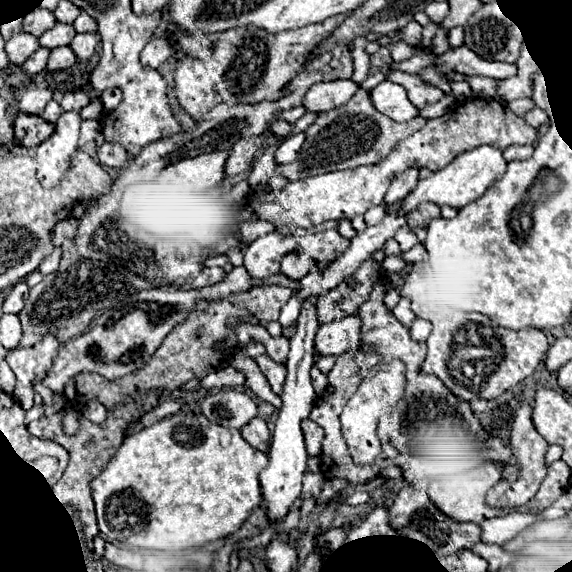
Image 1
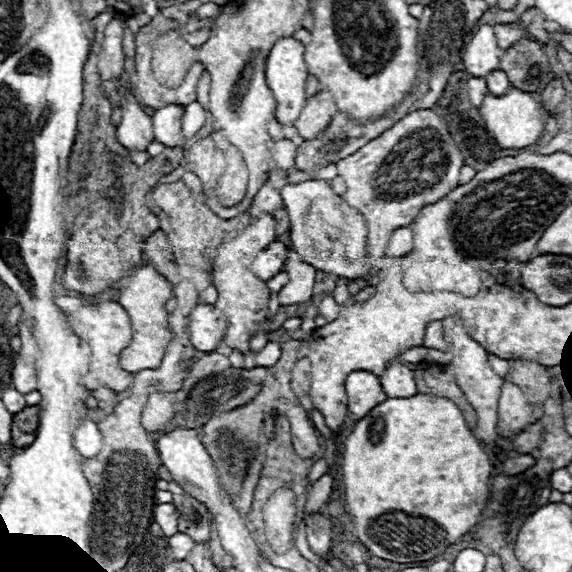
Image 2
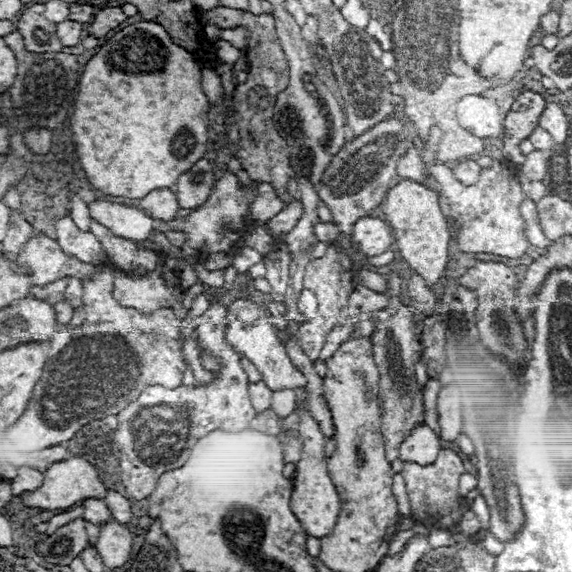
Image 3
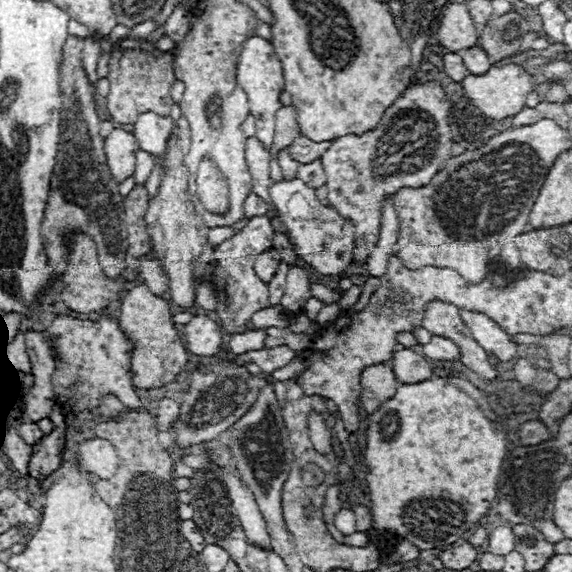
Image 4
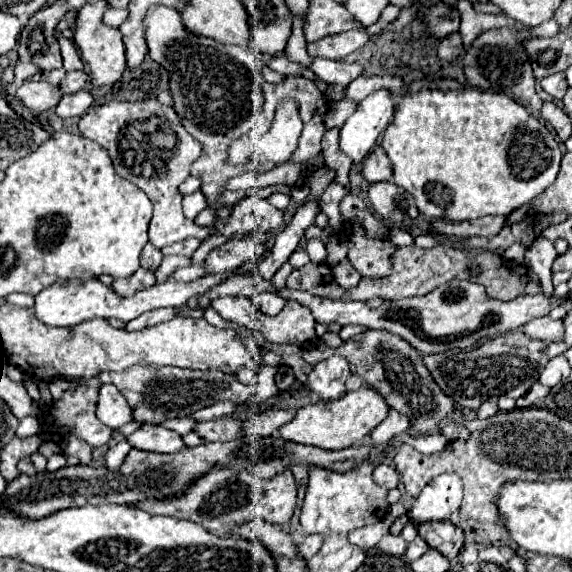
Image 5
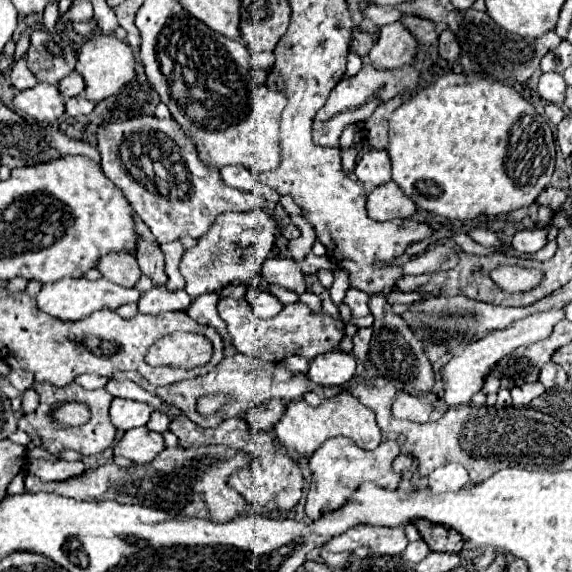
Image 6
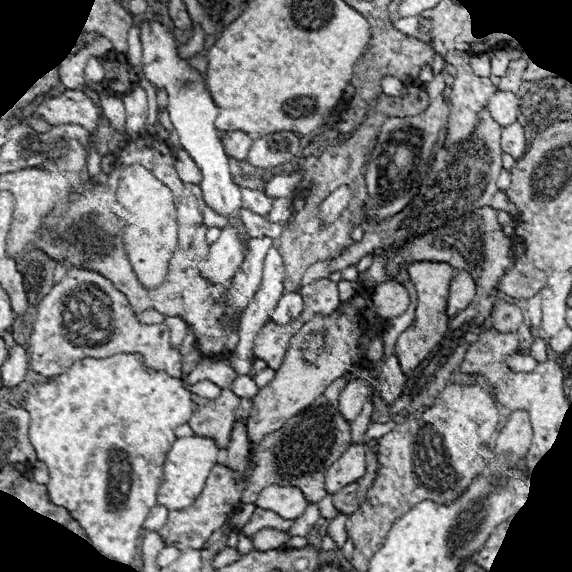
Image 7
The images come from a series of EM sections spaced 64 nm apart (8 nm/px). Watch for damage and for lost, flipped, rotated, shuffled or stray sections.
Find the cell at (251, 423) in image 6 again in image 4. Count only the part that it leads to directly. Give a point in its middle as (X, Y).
(149, 271)

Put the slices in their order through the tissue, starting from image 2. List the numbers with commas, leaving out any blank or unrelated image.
2, 6, 4, 3, 5, 1, 7

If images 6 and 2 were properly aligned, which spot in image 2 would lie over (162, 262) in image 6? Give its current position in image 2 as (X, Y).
(317, 164)

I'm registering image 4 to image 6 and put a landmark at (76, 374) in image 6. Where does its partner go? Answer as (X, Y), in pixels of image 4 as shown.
(186, 82)

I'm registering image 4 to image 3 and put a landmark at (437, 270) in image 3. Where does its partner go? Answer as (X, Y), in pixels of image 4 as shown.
(135, 301)

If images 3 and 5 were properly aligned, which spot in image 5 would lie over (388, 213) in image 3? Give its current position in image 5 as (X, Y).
(352, 392)

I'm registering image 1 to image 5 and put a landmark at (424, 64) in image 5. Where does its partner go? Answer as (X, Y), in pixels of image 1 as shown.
(261, 546)

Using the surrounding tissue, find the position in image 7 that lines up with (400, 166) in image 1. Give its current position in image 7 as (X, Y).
(247, 448)

